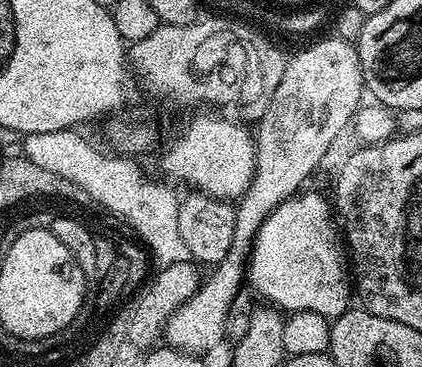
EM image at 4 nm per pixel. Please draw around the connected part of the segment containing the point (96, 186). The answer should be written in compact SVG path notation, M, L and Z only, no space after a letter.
M72 128L30 132L24 137L24 157L35 162L35 166L43 166L43 170L51 170L51 174L59 174L59 178L67 178L67 182L75 182L79 190L87 192L94 205L102 204L107 211L126 220L137 231L136 239L158 265L190 260L187 245L179 235L179 196L168 188L170 185L152 180L131 160L100 152L79 133Z

